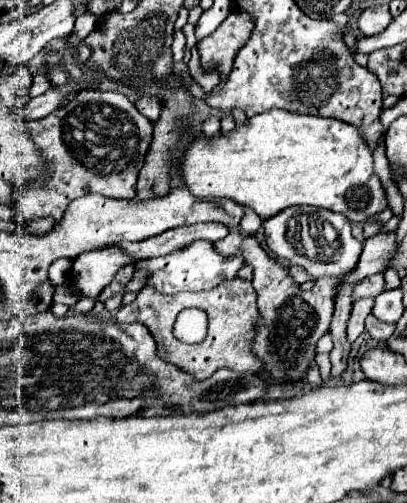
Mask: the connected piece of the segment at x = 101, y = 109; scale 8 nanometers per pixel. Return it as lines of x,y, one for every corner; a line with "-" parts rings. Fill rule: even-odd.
104,90
78,92
74,100
54,110
54,114
30,122
28,130
50,166
52,178
44,188
22,190
16,208
26,222
46,216
60,222
68,204
86,194
102,194
116,200
134,198
138,172
152,142
152,122
124,94

